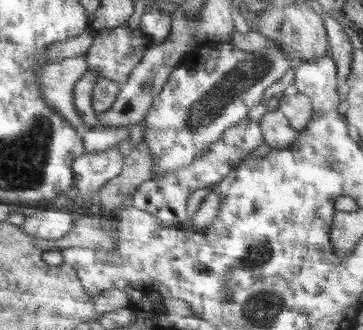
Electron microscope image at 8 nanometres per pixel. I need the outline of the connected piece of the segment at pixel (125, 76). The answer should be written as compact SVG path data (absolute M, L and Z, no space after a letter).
M128 24L94 32L92 44L85 54L88 65L87 73L93 70L102 78L109 78L118 85L124 85L132 75L134 68L143 60L148 47L149 42L142 29L134 28L132 30Z

